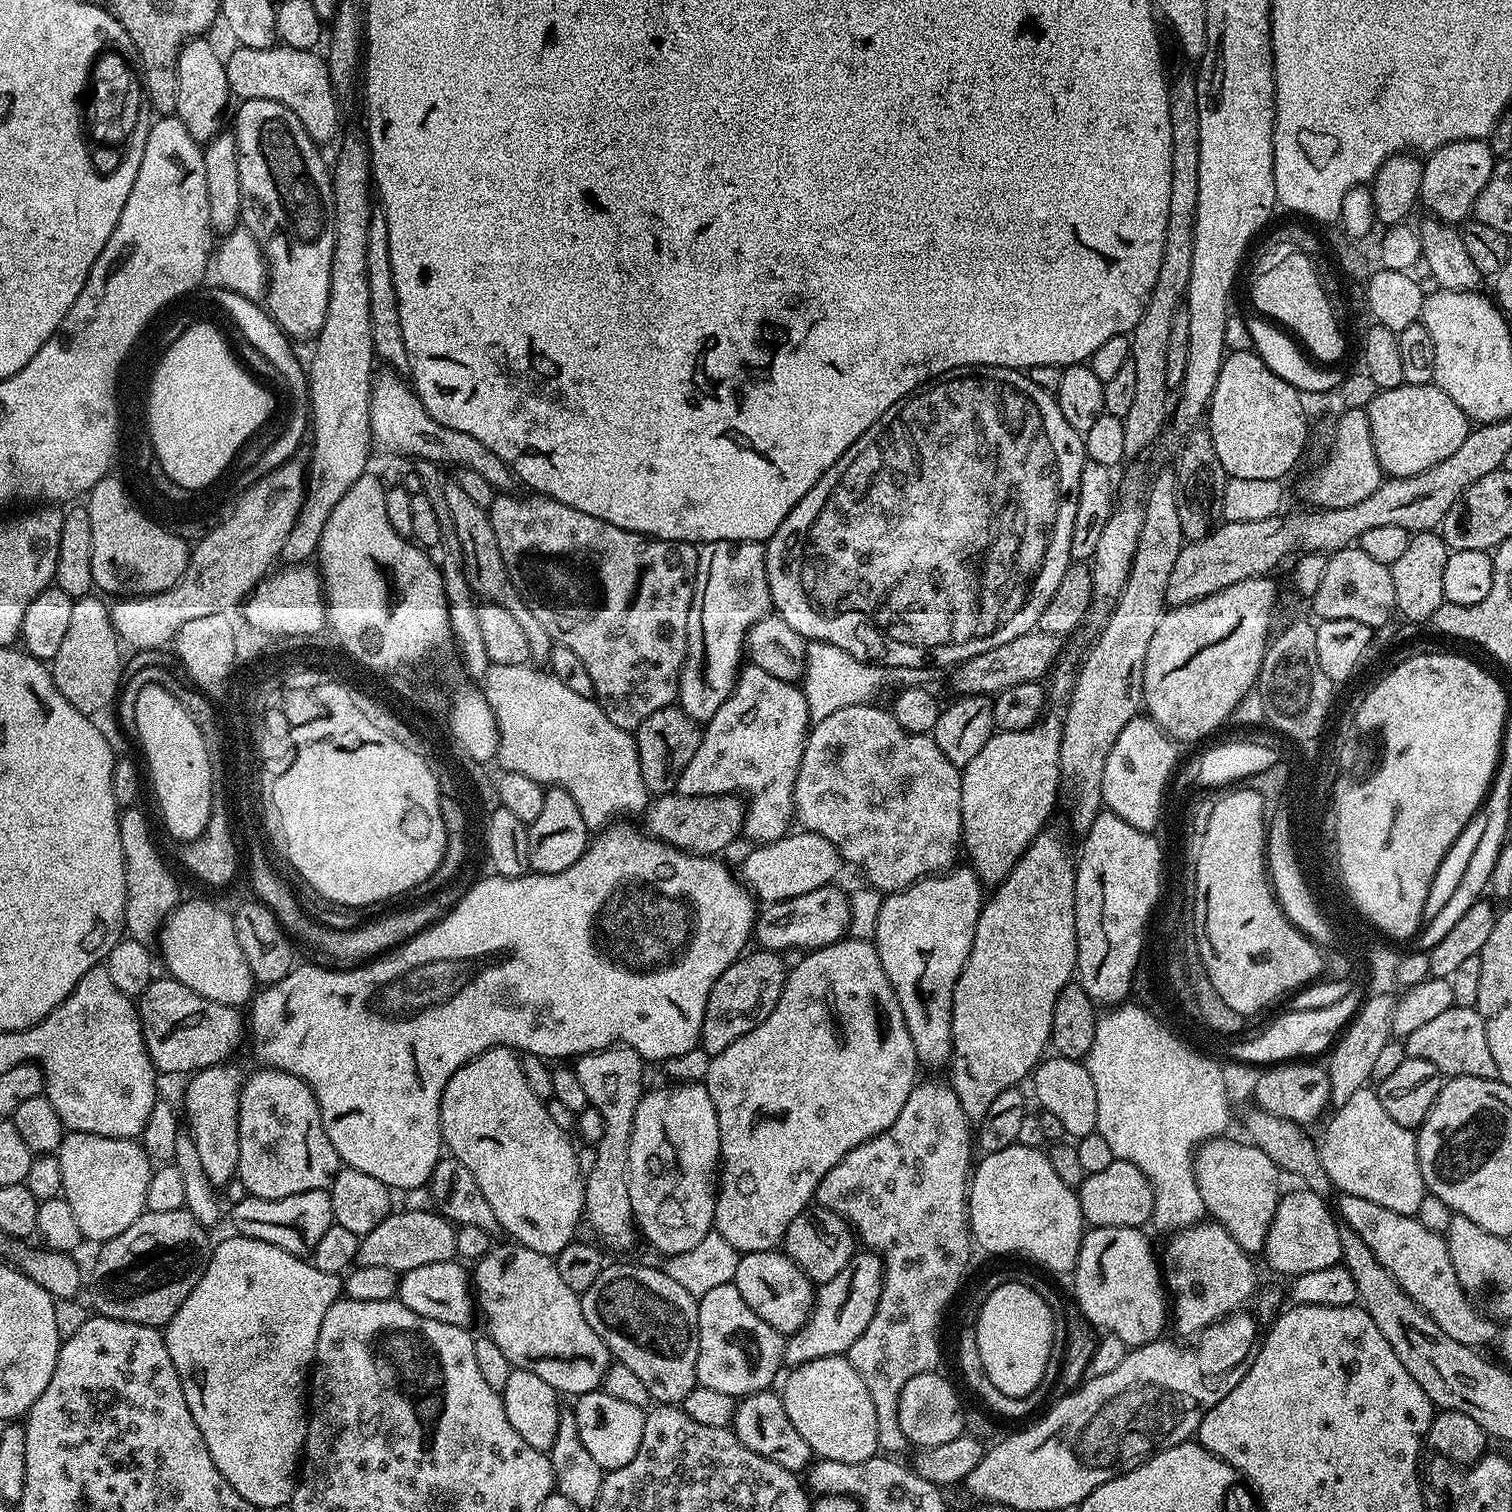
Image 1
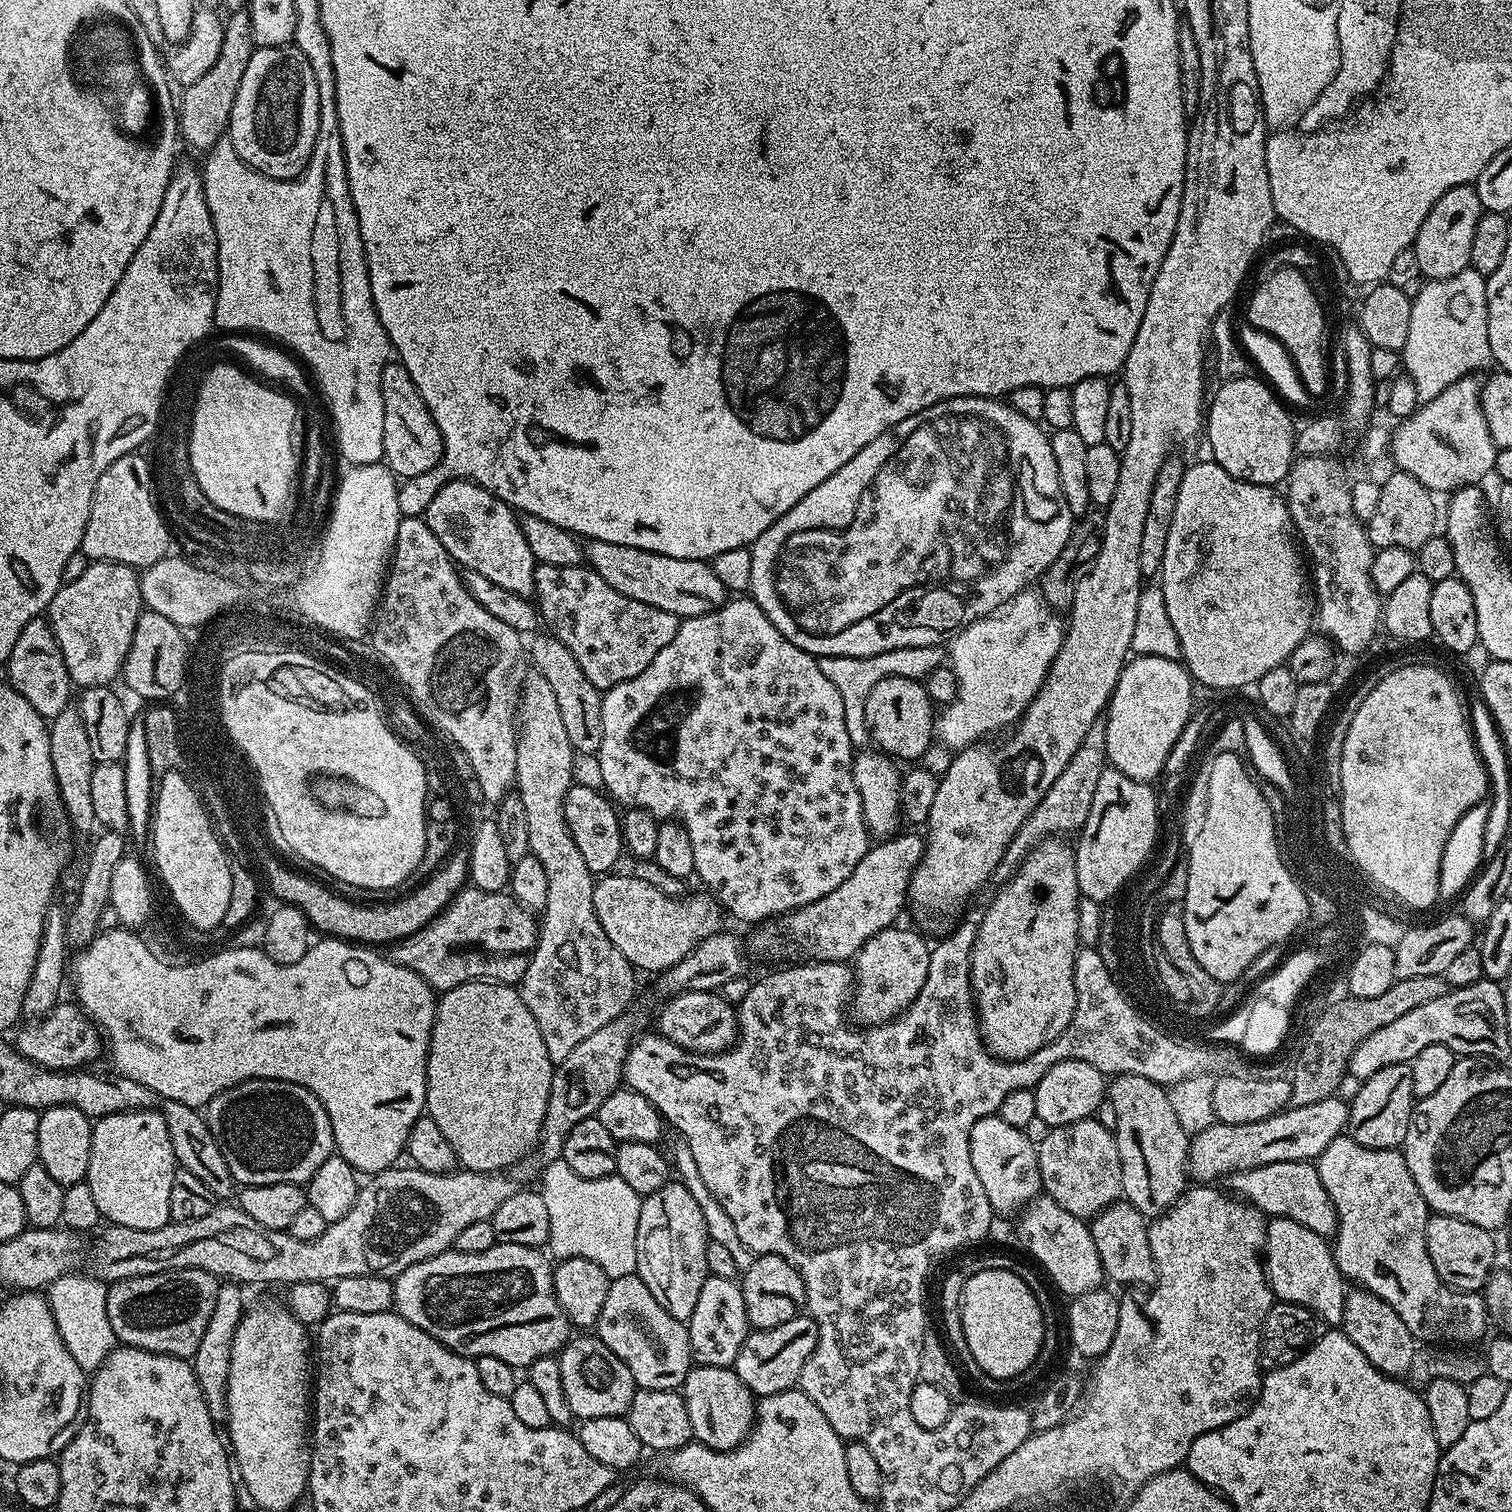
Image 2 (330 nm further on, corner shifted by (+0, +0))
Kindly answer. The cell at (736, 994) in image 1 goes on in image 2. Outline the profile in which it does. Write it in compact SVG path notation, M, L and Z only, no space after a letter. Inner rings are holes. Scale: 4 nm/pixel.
M677 991L660 1012L658 1031L670 1042L682 1046L687 1052L725 1052L738 1039L738 1012L724 1000L719 991ZM673 999L673 1000L672 1000Z

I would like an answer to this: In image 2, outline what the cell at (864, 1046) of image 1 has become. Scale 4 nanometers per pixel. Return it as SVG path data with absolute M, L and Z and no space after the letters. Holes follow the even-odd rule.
M893 926L874 934L854 957L854 991L850 1008L856 1011L861 1025L887 1024L911 1006L914 998L918 998L918 990L922 990L922 982L926 982L932 948L919 931L900 927Z

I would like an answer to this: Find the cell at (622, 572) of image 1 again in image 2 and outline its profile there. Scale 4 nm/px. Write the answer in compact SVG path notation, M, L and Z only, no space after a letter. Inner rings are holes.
M537 564L534 574L536 590L535 603L540 609L543 623L548 624L547 631L558 637L578 658L578 666L582 666L586 678L594 682L594 686L607 690L622 682L630 682L630 678L638 678L654 657L674 638L680 629L681 617L670 614L666 610L658 610L654 606L646 606L646 602L638 602L634 598L626 598L626 594L618 594L614 586L610 586L597 572L587 566L550 566Z

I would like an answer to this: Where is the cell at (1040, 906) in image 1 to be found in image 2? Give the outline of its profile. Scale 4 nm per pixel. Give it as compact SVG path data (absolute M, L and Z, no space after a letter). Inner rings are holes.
M1049 838L1043 840L1038 847L1029 852L1028 857L1021 862L1019 868L999 885L1000 893L988 904L984 917L978 920L976 937L974 938L974 950L970 954L970 978L972 990L977 1004L977 1019L980 1026L980 1036L984 1040L984 1047L998 1060L1021 1060L1034 1050L1042 1050L1054 1038L1070 1026L1070 1018L1074 1018L1076 1009L1076 991L1074 990L1074 966L1076 954L1081 947L1080 935L1078 934L1078 906L1081 901L1080 887L1078 886L1078 870L1076 869L1076 854L1071 843L1067 844L1064 838Z

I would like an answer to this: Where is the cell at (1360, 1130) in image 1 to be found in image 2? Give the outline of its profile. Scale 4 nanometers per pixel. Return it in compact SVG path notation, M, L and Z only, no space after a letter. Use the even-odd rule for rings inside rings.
M1341 1134L1322 1150L1315 1165L1322 1186L1326 1186L1326 1194L1330 1194L1330 1202L1334 1202L1336 1234L1332 1257L1345 1281L1352 1283L1353 1280L1356 1283L1353 1285L1382 1298L1382 1302L1406 1322L1406 1330L1410 1330L1417 1342L1428 1346L1472 1346L1476 1344L1475 1340L1483 1341L1484 1331L1490 1328L1483 1295L1458 1292L1448 1287L1438 1278L1434 1262L1430 1262L1426 1250L1426 1222L1430 1209L1410 1174L1410 1166L1406 1166L1403 1151L1400 1148L1367 1148L1354 1142L1351 1136Z

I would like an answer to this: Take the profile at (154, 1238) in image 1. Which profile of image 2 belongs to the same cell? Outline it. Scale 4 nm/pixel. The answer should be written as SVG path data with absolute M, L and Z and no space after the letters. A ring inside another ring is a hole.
M193 1268L117 1280L108 1284L106 1314L121 1345L191 1358L198 1350L198 1342L202 1342L210 1314L214 1314L220 1285L214 1274Z

